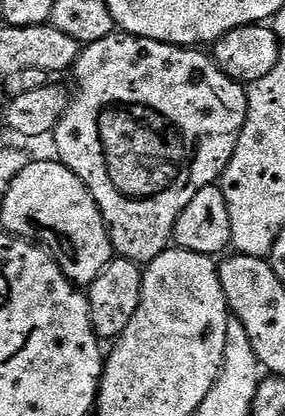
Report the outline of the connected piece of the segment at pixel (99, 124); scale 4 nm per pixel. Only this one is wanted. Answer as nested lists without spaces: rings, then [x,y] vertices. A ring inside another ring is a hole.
[[[116,32],[105,36],[105,40],[97,40],[96,42],[88,42],[80,49],[79,59],[75,61],[73,67],[73,75],[75,74],[75,90],[73,86],[73,97],[70,99],[67,111],[61,116],[61,120],[56,124],[53,131],[53,139],[55,138],[55,150],[57,153],[58,161],[63,165],[68,166],[72,172],[74,172],[78,178],[87,185],[89,192],[93,196],[93,200],[97,204],[99,211],[103,213],[103,219],[107,225],[107,231],[111,237],[112,251],[120,258],[127,258],[131,262],[138,262],[140,264],[146,264],[152,262],[157,256],[161,256],[161,252],[165,252],[172,245],[175,237],[175,225],[177,224],[177,216],[181,216],[181,212],[185,212],[185,207],[193,200],[193,196],[197,196],[197,192],[201,192],[201,188],[206,186],[214,186],[222,179],[224,172],[227,171],[227,165],[229,160],[233,160],[233,152],[237,148],[237,140],[241,136],[241,128],[245,124],[245,116],[247,115],[247,91],[244,83],[234,82],[229,75],[225,72],[221,72],[221,68],[215,61],[213,61],[210,53],[202,54],[204,51],[199,48],[188,48],[186,46],[174,46],[168,42],[158,42],[157,40],[149,40],[148,38],[138,38],[135,34],[129,34],[126,32]]]

